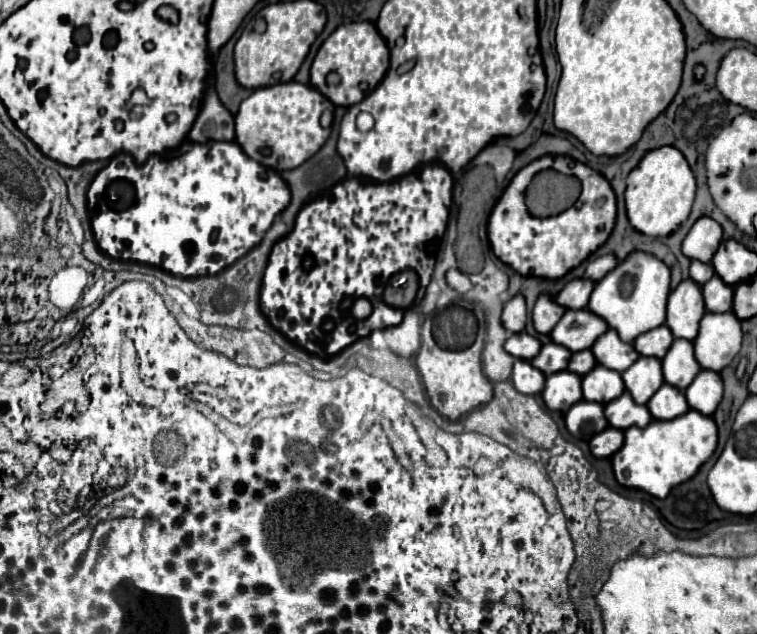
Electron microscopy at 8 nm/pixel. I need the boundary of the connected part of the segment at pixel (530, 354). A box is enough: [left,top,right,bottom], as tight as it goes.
[504,331,542,361]

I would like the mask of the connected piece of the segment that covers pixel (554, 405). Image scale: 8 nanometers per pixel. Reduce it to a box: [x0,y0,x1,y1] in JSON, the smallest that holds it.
[542,369,582,413]

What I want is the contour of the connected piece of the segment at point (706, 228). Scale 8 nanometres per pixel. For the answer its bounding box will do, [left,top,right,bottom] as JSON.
[682,217,722,263]

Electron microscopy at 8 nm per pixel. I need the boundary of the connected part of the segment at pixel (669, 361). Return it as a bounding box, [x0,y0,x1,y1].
[662,339,702,391]

